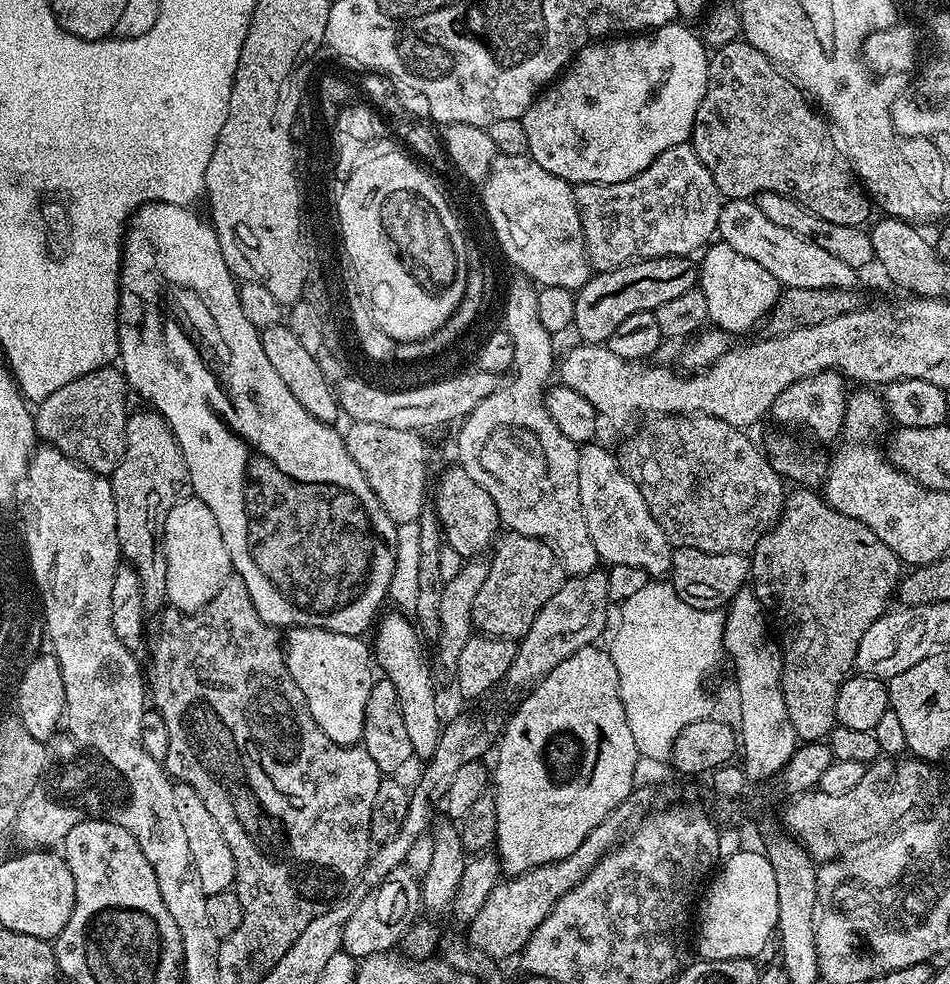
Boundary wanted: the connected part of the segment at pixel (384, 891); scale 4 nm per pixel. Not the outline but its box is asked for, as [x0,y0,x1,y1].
[342,866,422,958]

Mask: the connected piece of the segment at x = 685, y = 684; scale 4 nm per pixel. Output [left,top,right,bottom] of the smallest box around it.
[610,582,728,761]

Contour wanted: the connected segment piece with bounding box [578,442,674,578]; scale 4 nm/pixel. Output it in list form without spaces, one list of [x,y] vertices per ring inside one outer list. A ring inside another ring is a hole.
[[[600,442],[583,445],[580,448],[580,457],[578,458],[578,494],[582,498],[582,514],[586,514],[586,526],[590,530],[590,542],[594,542],[594,550],[599,554],[601,561],[605,565],[611,566],[621,564],[622,566],[638,566],[638,570],[648,573],[652,578],[664,578],[671,573],[672,570],[672,554],[673,547],[668,543],[666,534],[662,534],[662,526],[658,526],[658,522],[654,522],[654,514],[650,514],[650,510],[646,506],[646,498],[642,498],[642,494],[638,490],[638,486],[634,486],[634,482],[624,471],[623,467],[612,457],[612,452],[608,448],[603,448]]]

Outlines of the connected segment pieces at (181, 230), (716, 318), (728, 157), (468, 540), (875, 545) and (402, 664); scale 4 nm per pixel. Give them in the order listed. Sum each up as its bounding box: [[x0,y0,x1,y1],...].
[[119,204,397,637],[698,242,782,334],[690,39,874,228],[434,466,502,558],[750,486,902,742],[375,610,442,762]]

